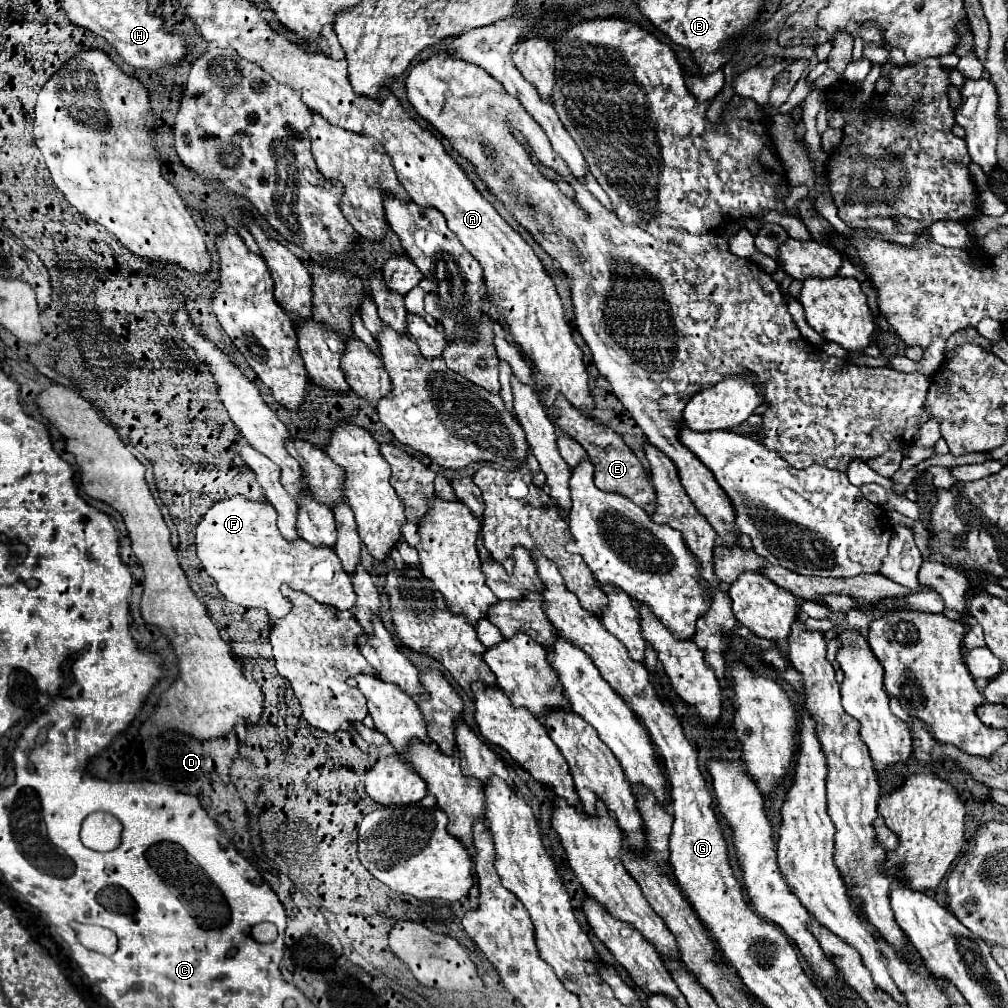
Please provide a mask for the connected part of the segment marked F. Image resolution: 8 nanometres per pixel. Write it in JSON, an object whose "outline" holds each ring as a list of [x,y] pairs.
{"outline":[[[231,497],[225,501],[215,503],[207,515],[203,517],[203,521],[197,525],[197,557],[203,565],[203,569],[207,571],[207,575],[215,581],[217,589],[225,595],[225,599],[229,599],[231,603],[243,605],[243,607],[259,607],[265,609],[271,617],[279,619],[289,611],[289,601],[285,601],[285,597],[281,595],[279,587],[283,583],[287,583],[291,589],[303,591],[311,597],[315,597],[315,601],[335,607],[339,611],[349,611],[353,607],[357,607],[355,603],[355,591],[351,585],[349,575],[341,569],[341,563],[337,561],[337,555],[333,549],[313,549],[307,541],[285,541],[277,529],[277,513],[269,503],[253,503],[245,497]]]}

